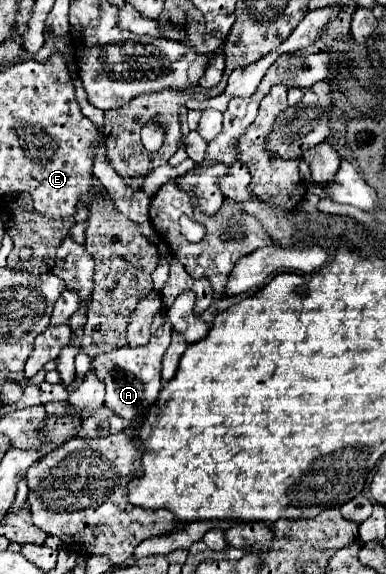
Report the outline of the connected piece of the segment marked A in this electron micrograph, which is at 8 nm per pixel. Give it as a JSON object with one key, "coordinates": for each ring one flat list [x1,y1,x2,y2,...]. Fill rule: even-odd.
{"coordinates":[[159,312,151,324,151,340,143,348,117,348,113,352,99,354,93,362,91,368,97,372,101,382,107,388,105,396,105,406,111,408,117,416,141,424,145,418,147,408,157,400,159,390,161,390,161,360,165,350,171,344,171,326,169,318,165,312]]}

